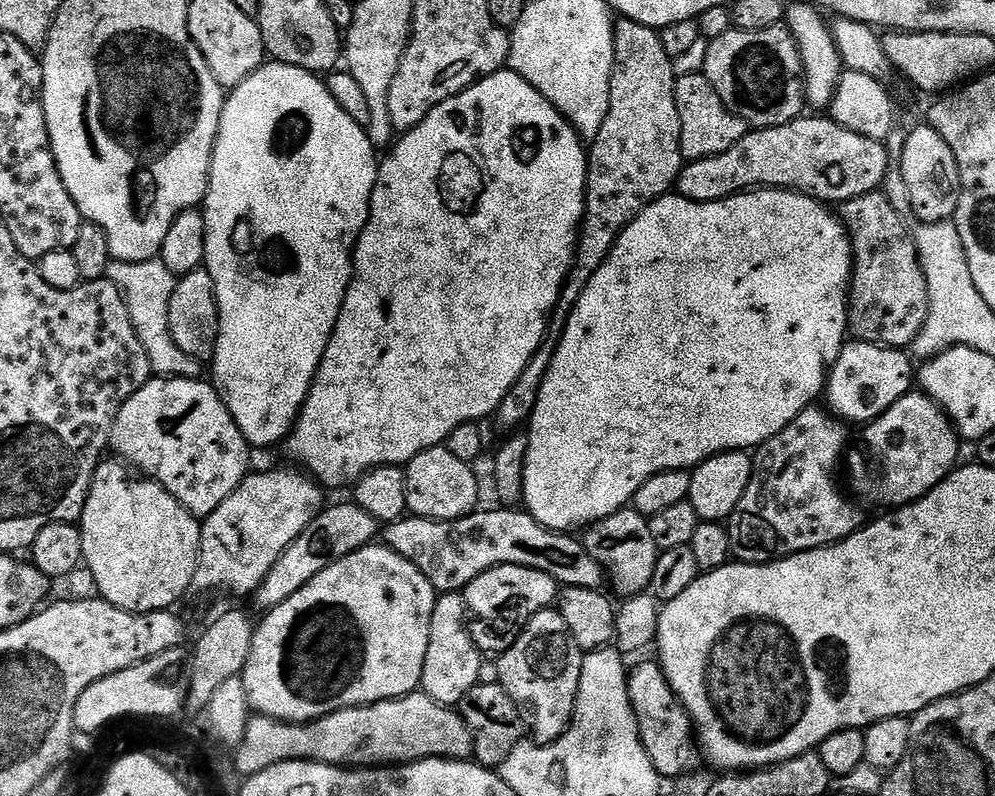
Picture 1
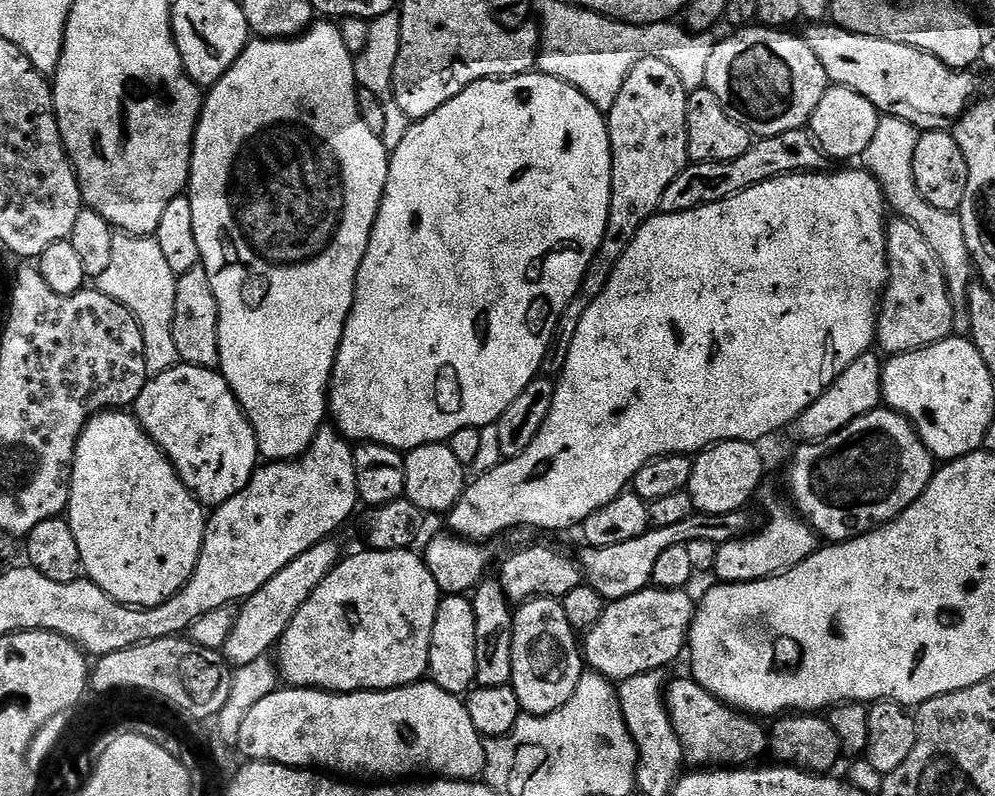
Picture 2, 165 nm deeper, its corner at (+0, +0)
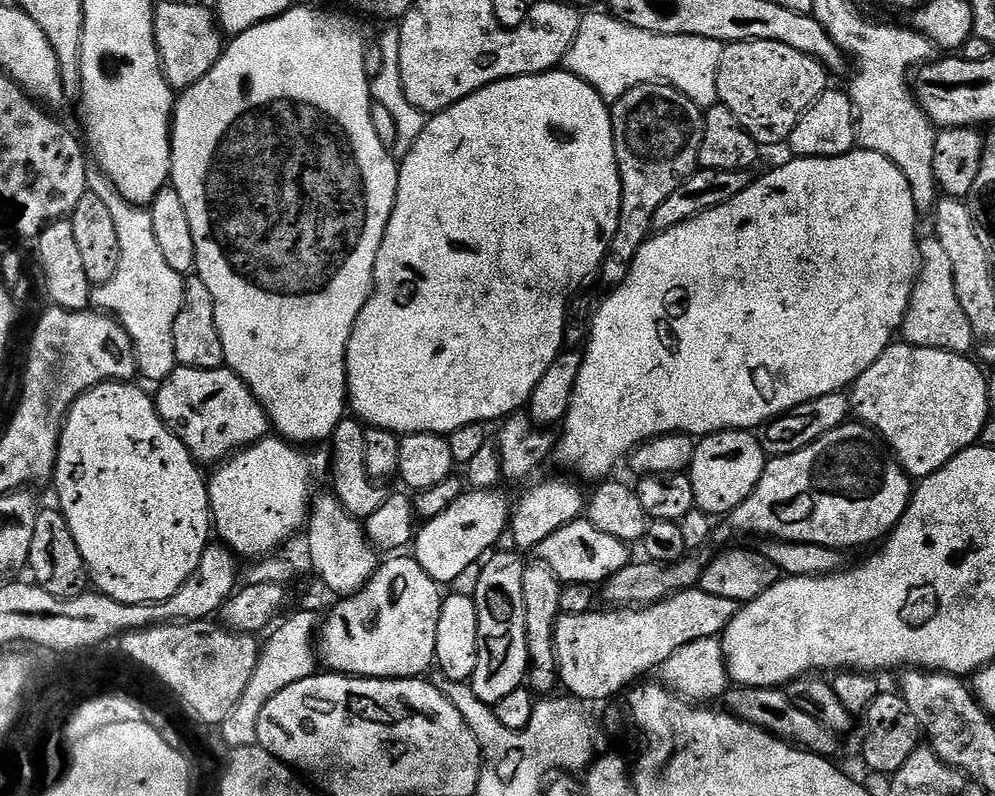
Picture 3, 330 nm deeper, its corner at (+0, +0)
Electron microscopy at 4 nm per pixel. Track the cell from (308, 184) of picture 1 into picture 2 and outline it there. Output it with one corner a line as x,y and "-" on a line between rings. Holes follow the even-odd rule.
319,22
313,23
303,34
287,40
253,39
245,46
244,52
238,58
238,62
234,62
234,66
230,66
227,74
210,89
206,99
203,101
200,110
200,119
196,121
196,137
192,143
192,173
188,176
188,186
186,189
186,195
190,202
190,210
194,210
194,238
198,238
200,264
204,267
206,274
210,278
210,286
214,290
214,298
218,302
218,350
220,351
220,366
218,371
220,375
226,378
230,390
236,395
236,400
239,402
240,408
248,416
248,421
252,423
252,429
256,435
260,455
268,462
298,459
312,445
312,439
318,434
318,430
325,427
326,417
330,412
328,406
328,389
332,383
332,367
336,361
338,346
342,342
344,327
352,309
354,294
356,293
358,270
362,266
362,258
366,254
366,246
372,237
372,227
378,218
378,210
384,197
384,187
386,186
386,178
388,177
389,149
384,147
379,135
374,130
370,130
370,126
366,126
366,122
362,118
360,107
358,106
358,98
356,97
358,85
356,82
354,57
350,55
346,50
346,45
342,43
342,34
340,33
339,27
332,22
320,23
324,24
319,24

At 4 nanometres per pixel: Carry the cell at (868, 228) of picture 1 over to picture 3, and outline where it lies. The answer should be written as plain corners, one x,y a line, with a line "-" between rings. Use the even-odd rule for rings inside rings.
935,238
920,240
920,275
906,310
902,340
916,348
933,348
947,352
968,354
973,351
970,318
962,311
962,302
958,302
958,290
954,286
954,270
950,270
950,257
942,242

